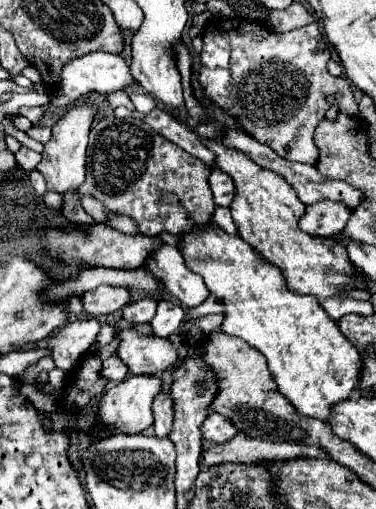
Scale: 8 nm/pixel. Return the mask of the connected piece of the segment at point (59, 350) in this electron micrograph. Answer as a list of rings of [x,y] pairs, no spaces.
[[[95,318],[75,320],[65,324],[65,328],[61,328],[61,332],[53,336],[53,340],[43,340],[41,344],[29,344],[29,348],[53,344],[53,360],[57,368],[71,372],[73,368],[77,368],[85,348],[87,350],[91,348],[97,334],[99,334],[99,322]]]

